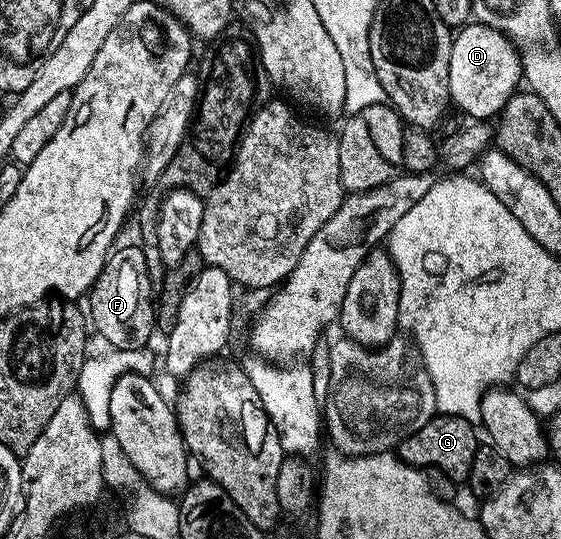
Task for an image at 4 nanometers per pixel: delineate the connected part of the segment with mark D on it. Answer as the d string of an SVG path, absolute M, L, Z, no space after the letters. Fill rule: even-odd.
M474 21L454 34L449 60L449 97L454 108L461 109L468 118L487 121L498 116L522 79L521 56L505 34Z

